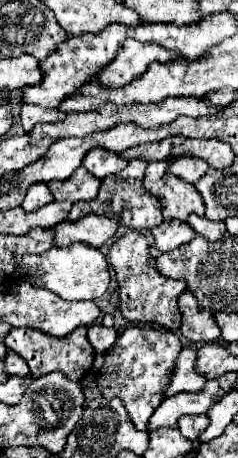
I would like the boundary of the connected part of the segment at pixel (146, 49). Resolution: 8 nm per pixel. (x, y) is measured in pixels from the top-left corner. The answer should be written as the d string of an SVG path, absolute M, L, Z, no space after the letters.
M126 37L114 61L108 63L104 69L100 69L96 75L104 87L112 85L114 89L118 89L122 85L128 85L132 79L140 77L140 73L144 73L150 63L154 61L164 63L164 61L172 61L174 57L178 59L180 53L164 49L156 43L140 43L136 39Z

